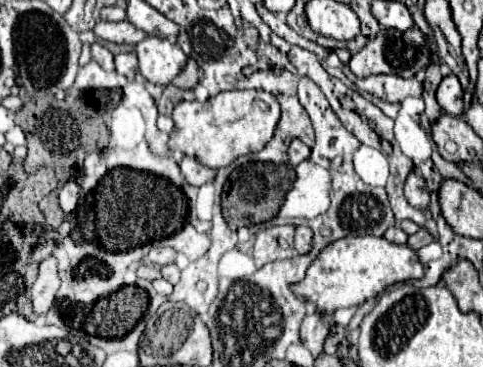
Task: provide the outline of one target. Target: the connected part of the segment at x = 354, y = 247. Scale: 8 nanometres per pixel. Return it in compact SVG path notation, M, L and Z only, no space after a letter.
M343 237L327 245L317 261L307 269L307 275L301 283L293 285L293 291L299 297L305 297L319 311L331 315L341 307L361 305L371 297L377 297L385 287L409 279L423 279L425 267L419 261L417 253L409 245L395 245L385 237Z

